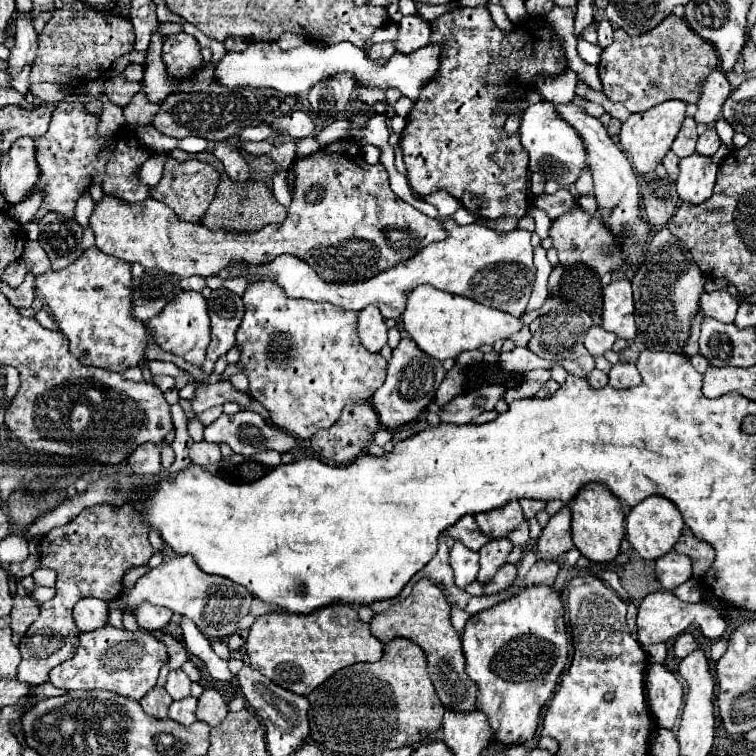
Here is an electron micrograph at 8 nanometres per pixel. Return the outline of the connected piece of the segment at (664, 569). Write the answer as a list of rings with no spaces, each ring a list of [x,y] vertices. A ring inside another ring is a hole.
[[[669,552],[655,564],[655,576],[665,590],[675,590],[691,578],[691,560],[685,554]]]

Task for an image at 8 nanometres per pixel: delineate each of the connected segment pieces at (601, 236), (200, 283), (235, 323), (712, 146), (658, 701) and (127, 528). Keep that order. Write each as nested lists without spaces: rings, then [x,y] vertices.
[[[583,208],[565,212],[561,218],[553,220],[549,228],[549,238],[553,240],[553,248],[559,252],[559,262],[563,266],[583,262],[589,268],[593,268],[599,276],[603,276],[609,270],[617,272],[625,264],[621,260],[621,250],[617,246],[617,240],[613,240],[613,234],[605,228],[605,224],[601,224],[599,214],[589,216]]]
[[[201,276],[185,278],[185,280],[181,280],[181,288],[183,290],[197,290],[197,292],[201,292],[205,288],[205,278],[201,278]]]
[[[221,286],[217,290],[211,290],[207,308],[211,318],[211,342],[207,346],[202,369],[211,374],[215,360],[235,346],[235,332],[243,320],[243,302],[241,296]]]
[[[709,126],[697,140],[697,154],[701,156],[713,156],[717,150],[719,150],[721,142],[719,142],[719,136],[715,132],[713,126]]]
[[[649,664],[645,688],[649,710],[658,727],[671,729],[682,706],[683,685],[661,664]]]
[[[97,504],[85,508],[77,518],[61,528],[53,528],[41,538],[41,566],[57,572],[55,598],[39,606],[39,618],[21,638],[19,650],[23,660],[19,664],[17,680],[29,686],[39,686],[47,682],[49,672],[55,666],[73,658],[73,652],[79,646],[79,630],[71,616],[73,606],[85,596],[101,598],[105,602],[117,600],[123,592],[121,582],[125,572],[133,566],[147,564],[153,554],[147,532],[143,516],[131,504],[121,508]]]

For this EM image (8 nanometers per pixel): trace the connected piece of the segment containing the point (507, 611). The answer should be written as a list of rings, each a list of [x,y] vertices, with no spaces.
[[[533,584],[515,596],[471,616],[461,634],[467,674],[479,686],[477,710],[485,712],[495,738],[503,744],[531,740],[539,714],[551,698],[567,664],[565,608],[553,586]]]

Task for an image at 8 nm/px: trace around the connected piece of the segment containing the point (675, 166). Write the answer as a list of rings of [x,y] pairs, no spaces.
[[[669,150],[667,152],[667,156],[663,158],[663,166],[665,166],[665,170],[667,170],[667,174],[669,174],[669,178],[677,178],[677,172],[679,172],[679,158],[675,156],[675,152],[673,150]]]

